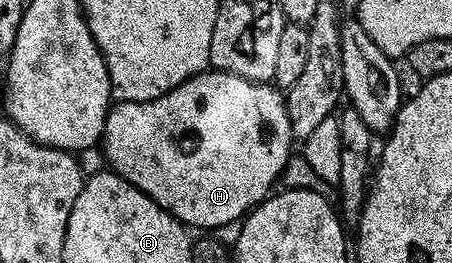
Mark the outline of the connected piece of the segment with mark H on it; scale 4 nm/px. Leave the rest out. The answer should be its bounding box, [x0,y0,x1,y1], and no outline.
[103,71,295,231]

